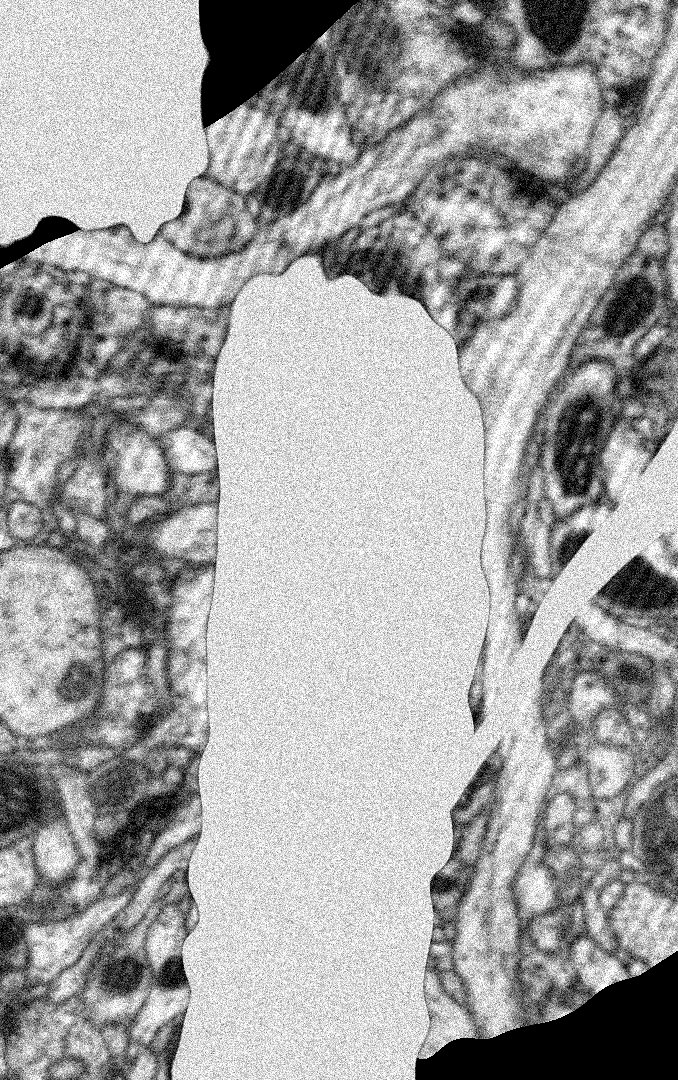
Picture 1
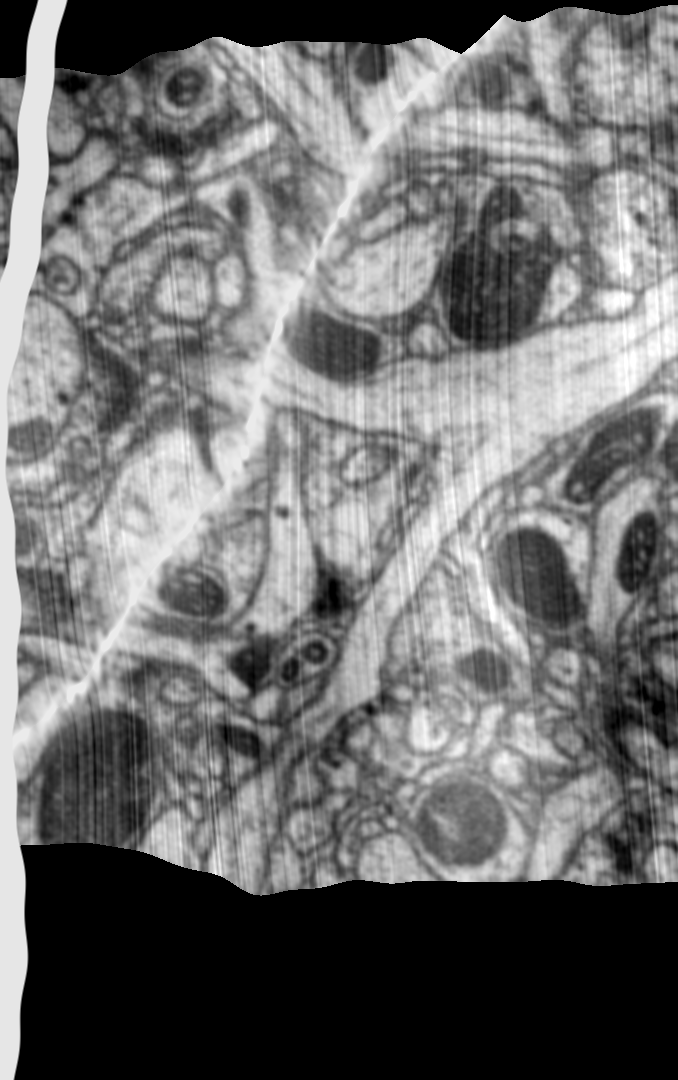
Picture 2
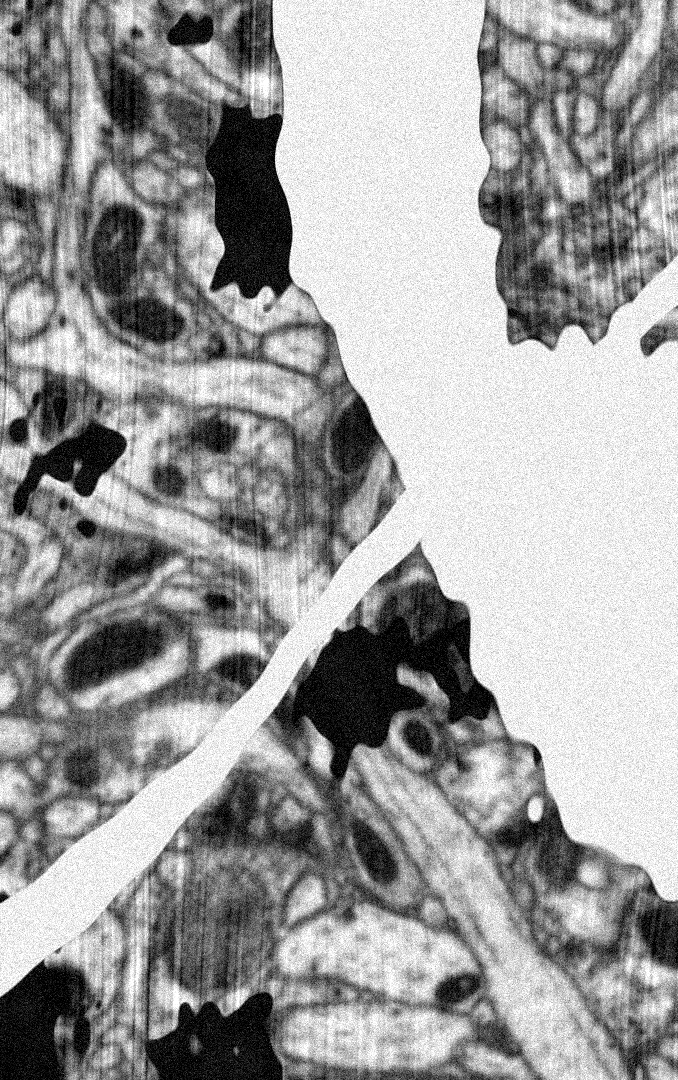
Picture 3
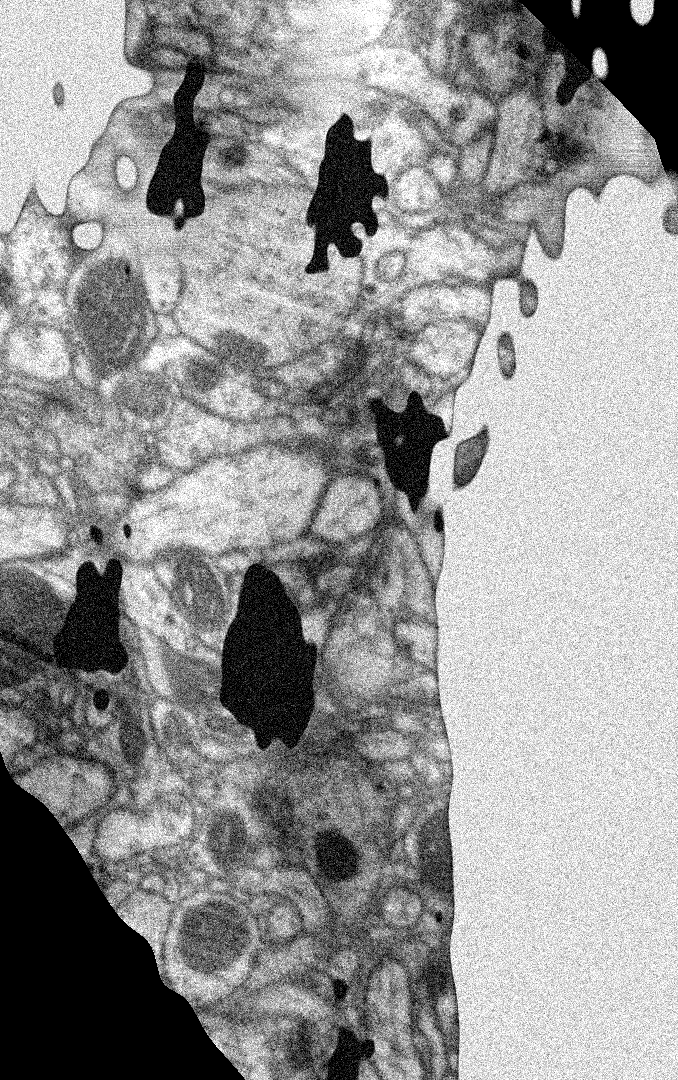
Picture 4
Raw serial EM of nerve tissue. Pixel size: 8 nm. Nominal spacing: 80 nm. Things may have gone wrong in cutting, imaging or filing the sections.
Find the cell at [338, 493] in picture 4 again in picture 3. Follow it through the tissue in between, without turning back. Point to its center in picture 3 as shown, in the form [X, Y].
[303, 348]

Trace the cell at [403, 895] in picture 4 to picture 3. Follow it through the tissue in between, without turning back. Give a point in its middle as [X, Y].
[2, 692]

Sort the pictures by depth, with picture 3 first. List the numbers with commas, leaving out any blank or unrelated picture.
3, 1, 2, 4

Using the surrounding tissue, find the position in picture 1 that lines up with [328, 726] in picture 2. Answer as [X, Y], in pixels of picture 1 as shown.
[524, 825]

